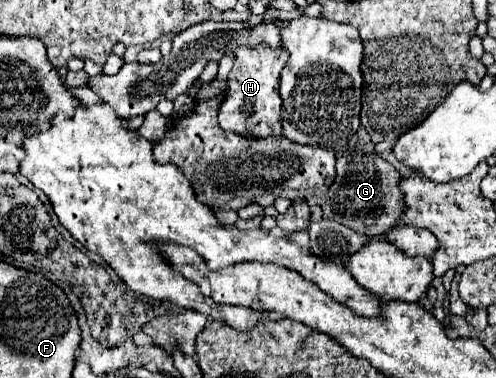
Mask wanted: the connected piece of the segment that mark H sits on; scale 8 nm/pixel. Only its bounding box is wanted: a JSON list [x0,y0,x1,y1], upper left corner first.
[219,44,289,138]

